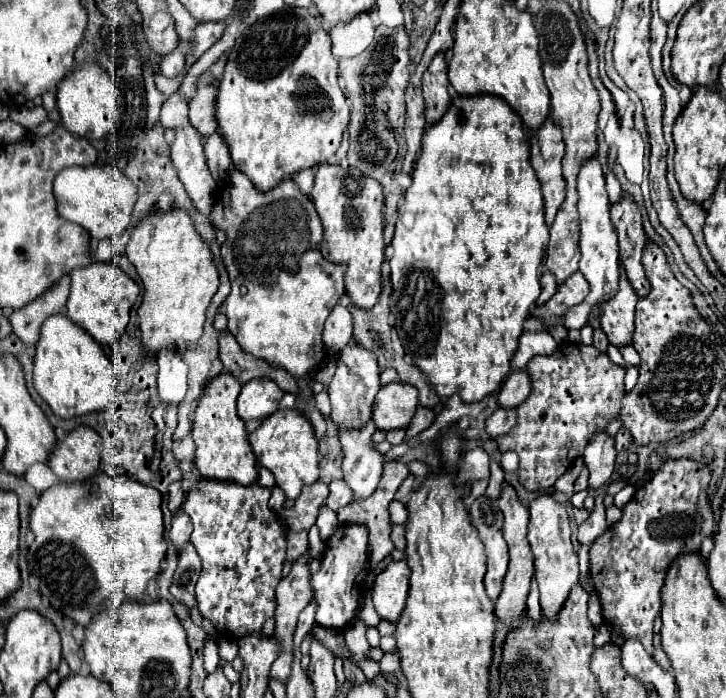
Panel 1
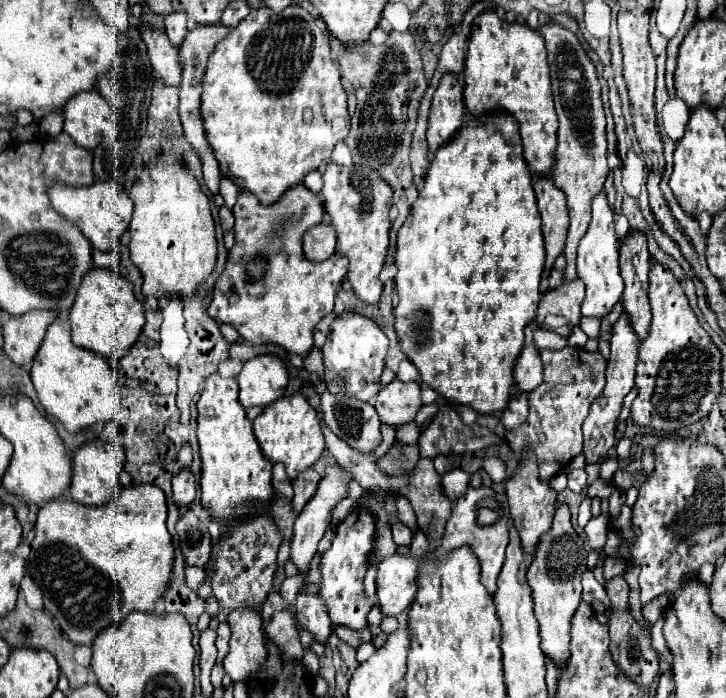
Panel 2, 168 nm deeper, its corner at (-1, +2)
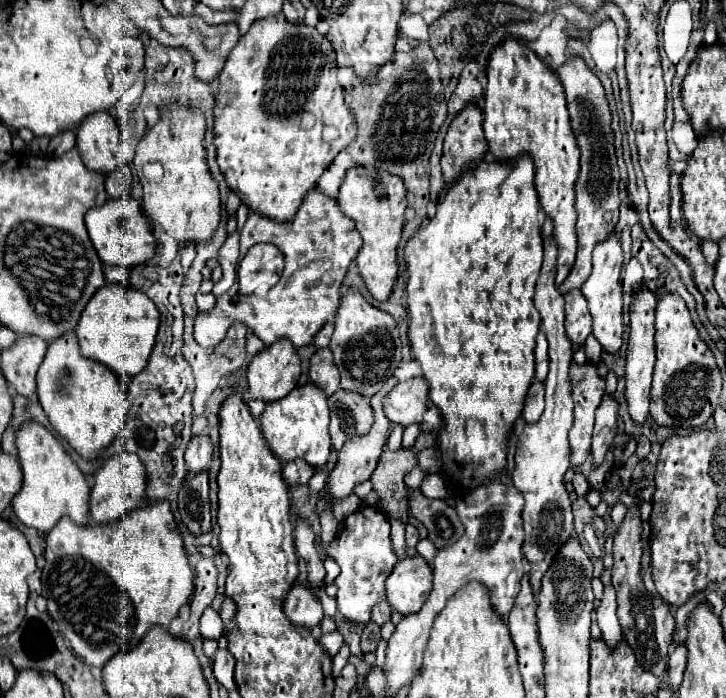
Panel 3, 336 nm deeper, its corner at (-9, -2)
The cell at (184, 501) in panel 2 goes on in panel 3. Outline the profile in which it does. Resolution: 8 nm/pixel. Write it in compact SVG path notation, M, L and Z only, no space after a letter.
M193 436L191 442L187 444L185 450L185 462L189 472L199 472L211 464L211 454L213 454L213 444L211 438L207 436Z

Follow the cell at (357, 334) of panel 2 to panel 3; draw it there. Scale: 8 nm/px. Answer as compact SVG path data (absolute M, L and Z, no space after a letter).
M347 288L341 296L329 348L341 372L341 388L359 392L365 398L371 398L375 392L379 392L387 378L393 376L395 366L401 362L401 340L395 318L371 306L357 288Z

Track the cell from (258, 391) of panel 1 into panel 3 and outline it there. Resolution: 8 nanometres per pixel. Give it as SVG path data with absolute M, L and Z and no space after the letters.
M281 338L265 346L247 366L249 394L263 402L275 402L287 396L299 382L301 358L295 346Z

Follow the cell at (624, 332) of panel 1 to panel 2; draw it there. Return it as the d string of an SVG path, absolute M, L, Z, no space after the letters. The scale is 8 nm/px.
M621 312L619 320L613 324L611 328L611 356L609 356L609 366L607 366L607 384L603 394L591 404L589 416L583 422L583 438L585 438L585 446L583 446L583 456L587 460L587 464L599 464L607 458L609 450L615 446L615 426L617 426L617 418L621 412L621 404L623 398L629 394L629 390L635 384L635 366L637 366L637 356L639 356L639 336L633 332L631 328L631 318L627 316L627 312Z

